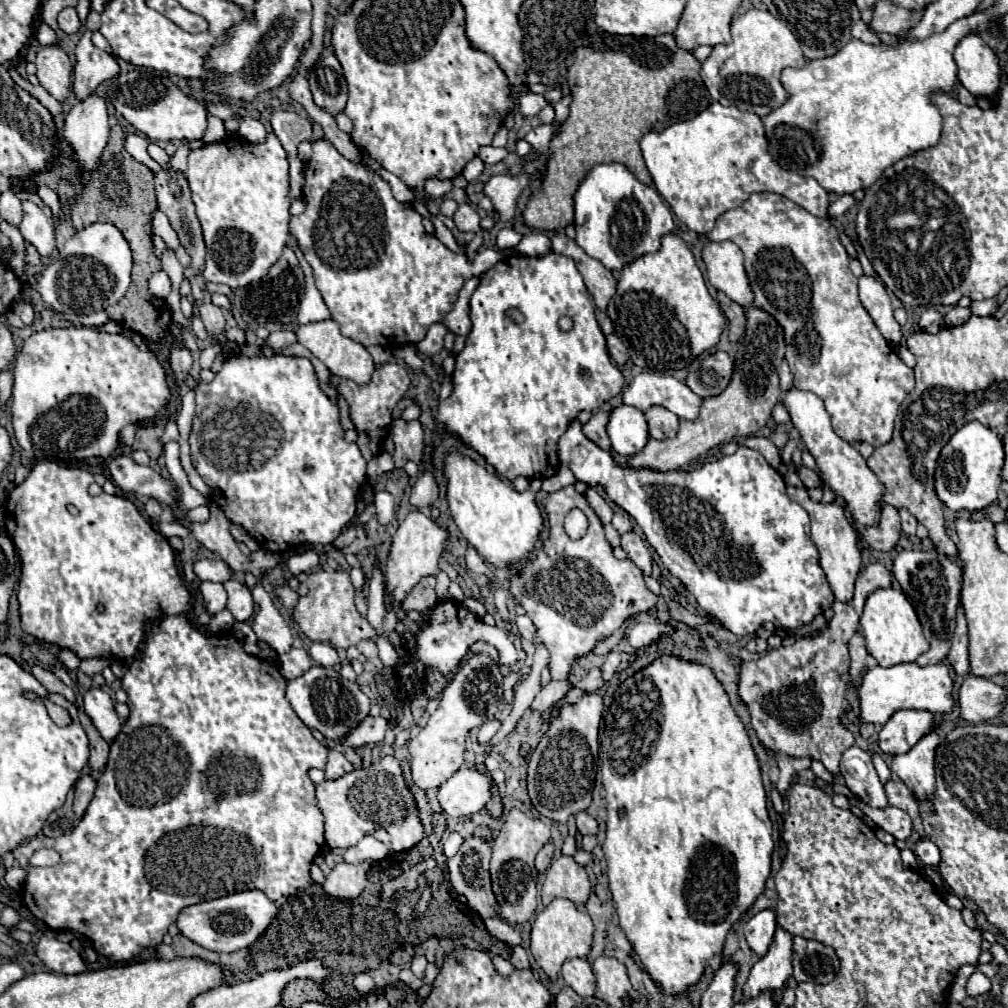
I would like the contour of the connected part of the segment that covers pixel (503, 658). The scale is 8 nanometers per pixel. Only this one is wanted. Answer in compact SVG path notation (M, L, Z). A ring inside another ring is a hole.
M446 600L444 604L438 604L432 614L430 614L430 622L422 628L422 632L416 636L414 642L414 650L412 650L412 658L410 662L400 670L400 676L410 676L418 682L420 692L424 690L424 682L426 682L426 672L428 668L438 668L444 676L450 676L452 672L458 670L460 662L466 658L468 648L476 642L476 640L486 640L490 644L494 644L500 652L500 664L512 668L520 656L518 650L514 648L514 644L510 642L506 630L498 628L498 626L488 626L484 624L478 616L470 614L464 606Z

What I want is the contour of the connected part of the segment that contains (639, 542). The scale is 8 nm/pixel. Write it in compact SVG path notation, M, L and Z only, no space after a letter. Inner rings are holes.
M626 532L620 536L620 546L628 554L628 558L646 574L650 576L652 572L652 562L650 562L650 550L644 538L640 538L634 532Z

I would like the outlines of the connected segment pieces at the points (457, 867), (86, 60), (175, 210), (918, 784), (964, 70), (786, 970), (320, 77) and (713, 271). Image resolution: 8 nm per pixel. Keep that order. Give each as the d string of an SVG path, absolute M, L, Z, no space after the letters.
M486 838L464 840L458 854L448 860L450 884L468 898L468 906L484 920L498 916L498 900L490 886L490 842Z
M84 32L76 44L76 66L74 66L74 94L84 100L92 90L96 90L104 80L118 76L120 66L114 56L102 52L92 44L92 32Z
M164 168L156 174L154 178L154 190L156 190L156 202L158 202L158 210L162 210L168 220L170 226L176 230L180 244L186 248L186 252L190 254L190 264L186 268L188 276L198 276L204 270L204 262L206 262L206 246L204 246L204 238L202 238L202 228L194 210L194 202L192 202L192 192L188 186L188 180L184 178L184 174L180 170L174 168Z
M932 730L906 754L892 756L890 768L894 776L898 776L920 802L934 798L934 750L938 744L938 730Z
M976 34L964 36L954 52L958 80L972 96L992 96L1000 88L1002 68L996 52Z
M776 928L774 942L764 958L754 962L748 982L744 986L744 996L752 998L762 990L778 990L792 976L792 934L784 928Z
M334 54L316 60L312 70L308 72L308 82L316 106L330 114L338 114L344 110L348 86L342 74L342 66Z
M708 242L702 252L708 282L730 296L736 304L748 308L754 302L754 292L744 270L744 254L734 242Z

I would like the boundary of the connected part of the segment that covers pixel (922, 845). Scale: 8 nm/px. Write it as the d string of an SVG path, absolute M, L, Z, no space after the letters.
M922 836L922 838L916 842L914 854L916 854L918 860L920 860L922 864L926 864L926 866L936 866L936 864L940 862L938 846L936 846L930 838L926 838L926 836Z

